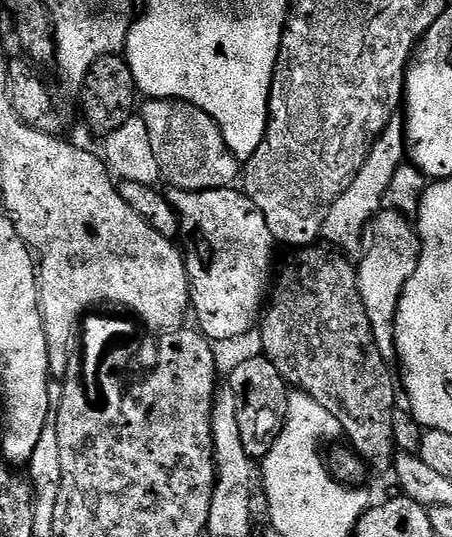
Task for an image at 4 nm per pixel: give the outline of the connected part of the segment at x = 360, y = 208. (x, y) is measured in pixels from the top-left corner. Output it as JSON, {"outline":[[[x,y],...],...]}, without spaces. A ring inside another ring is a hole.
{"outline":[[[396,118],[389,122],[389,126],[371,145],[371,152],[365,158],[357,178],[353,178],[353,182],[345,190],[345,194],[341,194],[341,198],[337,198],[337,202],[333,202],[333,206],[329,210],[329,218],[323,227],[326,239],[336,240],[336,242],[331,242],[343,250],[355,248],[359,243],[360,247],[364,243],[365,233],[368,231],[371,221],[379,215],[384,207],[390,182],[392,182],[398,168],[405,164],[406,156],[407,133],[405,124],[402,119]]]}

